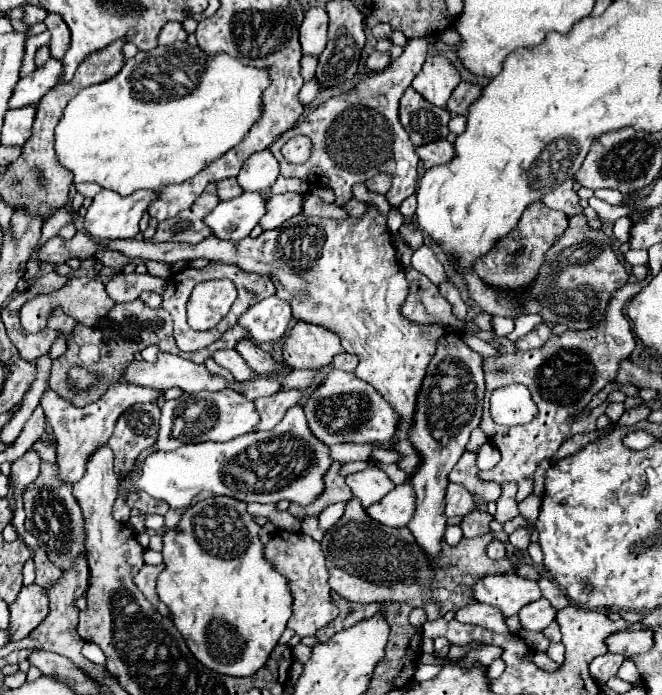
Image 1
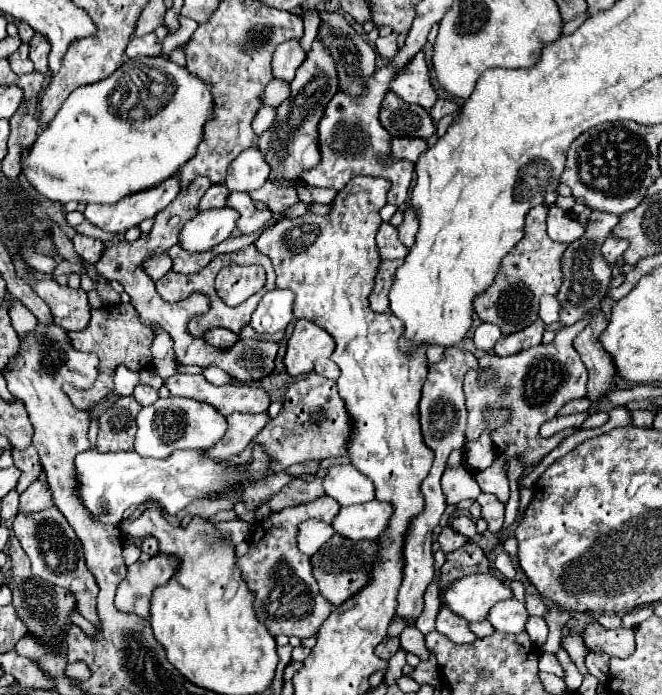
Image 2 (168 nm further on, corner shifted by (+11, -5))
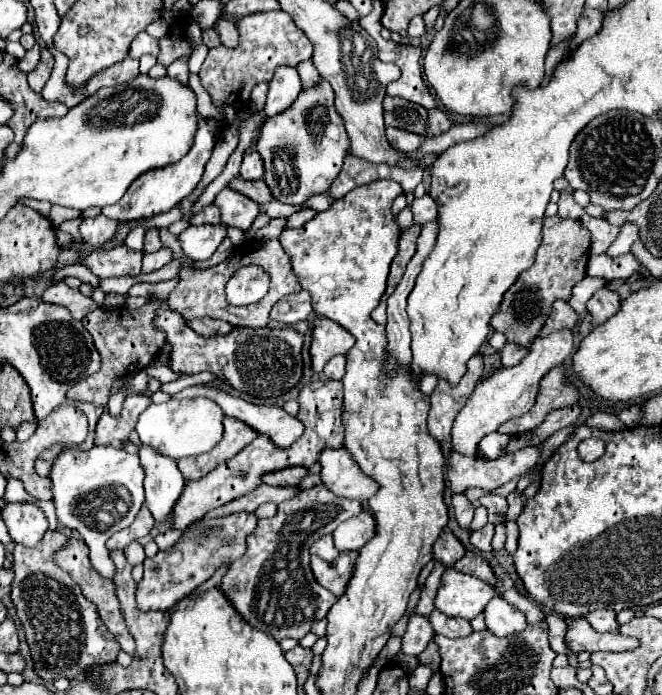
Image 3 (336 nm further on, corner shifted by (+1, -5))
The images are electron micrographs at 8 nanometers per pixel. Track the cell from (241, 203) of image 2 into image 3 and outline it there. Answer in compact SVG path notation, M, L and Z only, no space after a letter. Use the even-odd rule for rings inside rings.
M227 187L221 189L221 193L215 197L213 203L221 211L221 221L225 225L237 227L241 231L247 231L259 213L259 207L255 201L251 201L249 197L237 193L233 189L227 189Z

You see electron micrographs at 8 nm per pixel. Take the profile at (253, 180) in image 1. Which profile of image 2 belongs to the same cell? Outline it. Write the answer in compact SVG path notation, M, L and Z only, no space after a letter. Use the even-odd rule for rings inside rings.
M257 147L245 149L227 169L225 185L229 191L253 191L269 179L269 163Z

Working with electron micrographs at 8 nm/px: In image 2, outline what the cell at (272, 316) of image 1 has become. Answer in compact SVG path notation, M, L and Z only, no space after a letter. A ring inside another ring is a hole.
M273 289L263 295L259 301L253 317L251 327L259 335L273 335L277 331L285 331L291 323L291 305L293 305L293 293L289 289Z

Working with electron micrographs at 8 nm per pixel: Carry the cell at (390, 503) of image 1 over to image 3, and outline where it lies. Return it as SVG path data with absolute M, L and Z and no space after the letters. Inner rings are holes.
M363 509L357 517L351 517L349 521L341 523L335 529L335 533L333 533L335 549L339 553L359 551L373 535L375 535L375 519L369 511Z

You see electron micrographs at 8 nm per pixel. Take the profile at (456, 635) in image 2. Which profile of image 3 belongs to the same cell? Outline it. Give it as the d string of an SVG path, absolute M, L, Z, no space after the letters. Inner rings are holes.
M433 611L429 615L429 621L431 621L433 631L439 633L439 635L445 635L445 637L465 637L465 635L469 635L473 631L467 619L447 617L447 615L439 613L439 611Z

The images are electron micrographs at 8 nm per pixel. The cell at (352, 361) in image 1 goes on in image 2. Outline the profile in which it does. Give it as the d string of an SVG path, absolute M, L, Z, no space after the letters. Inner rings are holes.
M319 359L319 361L315 361L315 373L319 373L319 375L335 381L341 371L337 369L337 365L331 359Z

